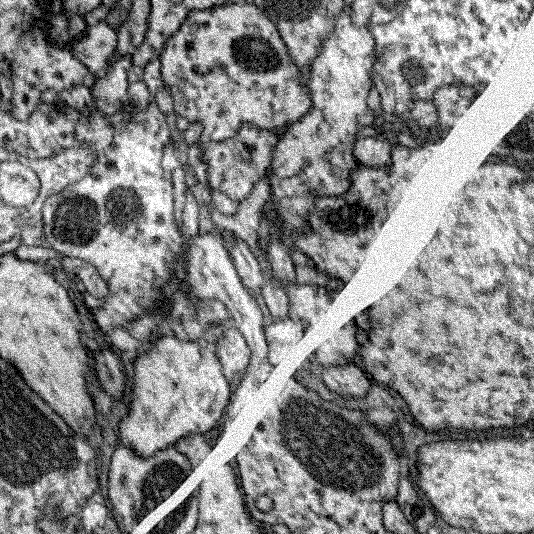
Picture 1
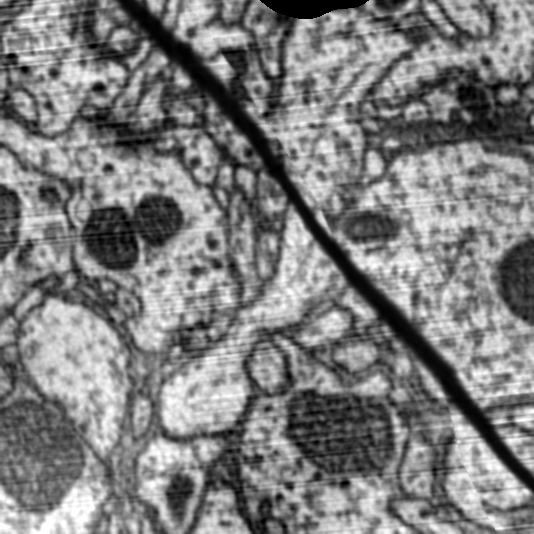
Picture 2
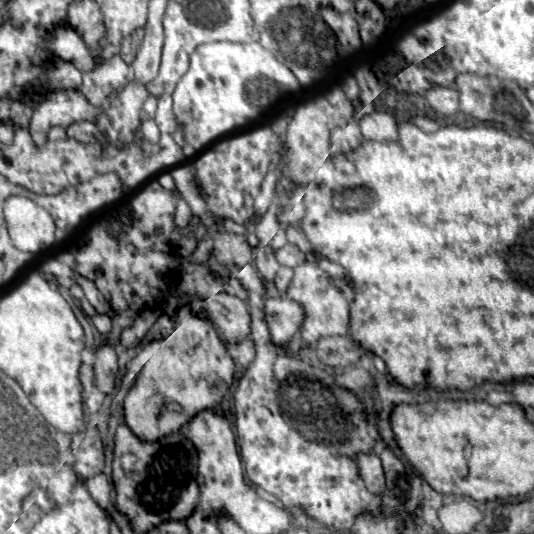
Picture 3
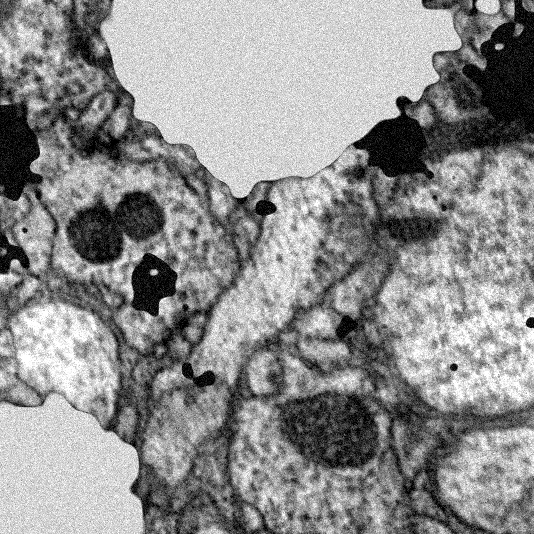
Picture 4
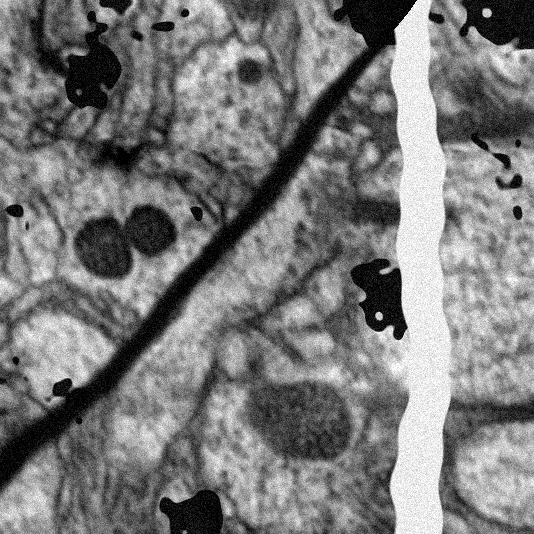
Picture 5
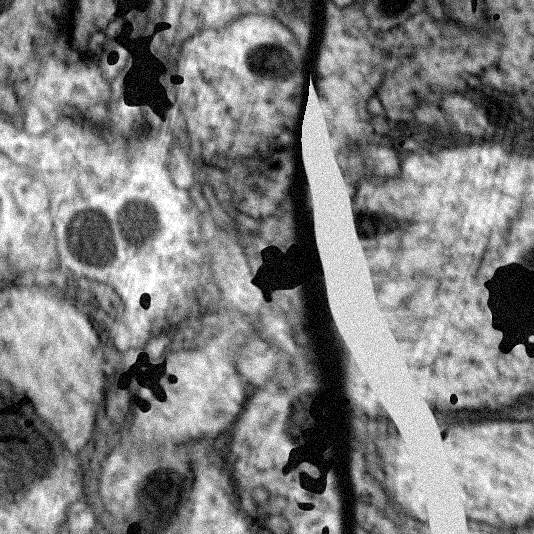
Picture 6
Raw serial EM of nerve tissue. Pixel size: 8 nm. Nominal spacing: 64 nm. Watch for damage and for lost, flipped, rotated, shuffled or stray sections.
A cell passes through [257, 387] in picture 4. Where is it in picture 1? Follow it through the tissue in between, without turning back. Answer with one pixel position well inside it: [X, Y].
[233, 351]

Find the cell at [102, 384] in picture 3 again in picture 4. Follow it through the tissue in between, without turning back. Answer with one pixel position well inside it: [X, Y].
[126, 429]

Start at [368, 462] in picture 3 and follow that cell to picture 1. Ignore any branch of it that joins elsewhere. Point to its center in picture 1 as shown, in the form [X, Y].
[394, 520]

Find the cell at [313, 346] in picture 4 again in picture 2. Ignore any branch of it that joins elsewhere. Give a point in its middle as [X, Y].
[356, 357]

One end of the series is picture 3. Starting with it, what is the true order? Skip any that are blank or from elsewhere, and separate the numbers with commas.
3, 1, 6, 2, 5, 4

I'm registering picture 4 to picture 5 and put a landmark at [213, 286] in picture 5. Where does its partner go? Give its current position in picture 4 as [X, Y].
[236, 304]

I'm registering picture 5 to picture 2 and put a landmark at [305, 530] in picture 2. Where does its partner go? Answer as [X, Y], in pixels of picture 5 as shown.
[259, 514]

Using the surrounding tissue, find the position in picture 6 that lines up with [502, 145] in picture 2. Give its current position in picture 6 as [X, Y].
[521, 147]

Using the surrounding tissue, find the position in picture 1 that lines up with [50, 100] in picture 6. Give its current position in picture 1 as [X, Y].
[32, 87]

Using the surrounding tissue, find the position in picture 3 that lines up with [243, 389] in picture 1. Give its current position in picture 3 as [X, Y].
[249, 364]

